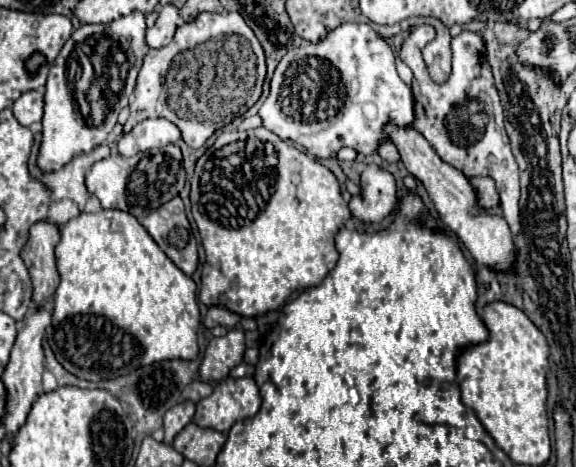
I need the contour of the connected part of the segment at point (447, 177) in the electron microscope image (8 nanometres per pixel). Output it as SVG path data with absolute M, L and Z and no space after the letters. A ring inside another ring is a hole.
M390 124L386 128L386 132L388 132L388 138L398 146L398 152L402 156L402 164L406 166L406 170L424 184L442 222L456 232L456 236L464 242L464 246L474 256L474 260L492 270L508 270L516 260L516 250L514 250L512 232L510 232L506 220L502 216L488 216L488 214L472 216L470 214L470 210L482 212L482 208L476 202L476 192L472 190L468 178L462 176L462 172L458 172L454 166L446 164L430 148L430 144L424 140L424 136L418 134L418 130L414 126L398 128L398 126Z

